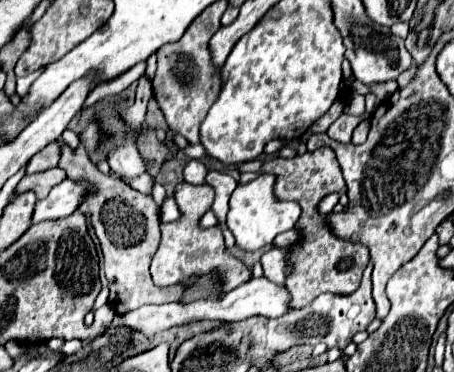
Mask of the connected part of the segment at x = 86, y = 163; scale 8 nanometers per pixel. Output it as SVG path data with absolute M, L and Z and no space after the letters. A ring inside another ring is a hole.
M63 144L59 166L69 174L69 178L93 178L95 186L99 188L99 192L93 198L85 200L79 210L91 208L89 222L95 228L95 234L99 238L103 262L105 262L105 276L107 276L109 288L111 288L109 306L117 314L123 314L123 312L131 312L143 304L179 302L185 288L181 288L181 286L159 288L153 284L151 274L149 274L149 262L151 262L151 256L155 254L159 238L161 238L161 234L159 234L161 222L155 212L155 200L149 194L141 194L141 192L129 188L127 184L123 184L117 178L111 178L111 176L105 176L103 172L99 172L97 166L89 160L83 146L73 154L73 150L67 144Z

